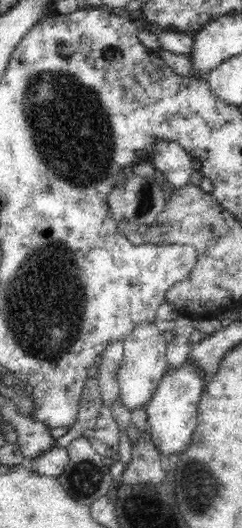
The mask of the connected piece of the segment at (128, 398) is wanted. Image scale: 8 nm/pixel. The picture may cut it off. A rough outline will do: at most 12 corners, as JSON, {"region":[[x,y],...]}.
{"region":[[154,323],[123,339],[118,399],[146,408],[169,372],[168,342]]}

